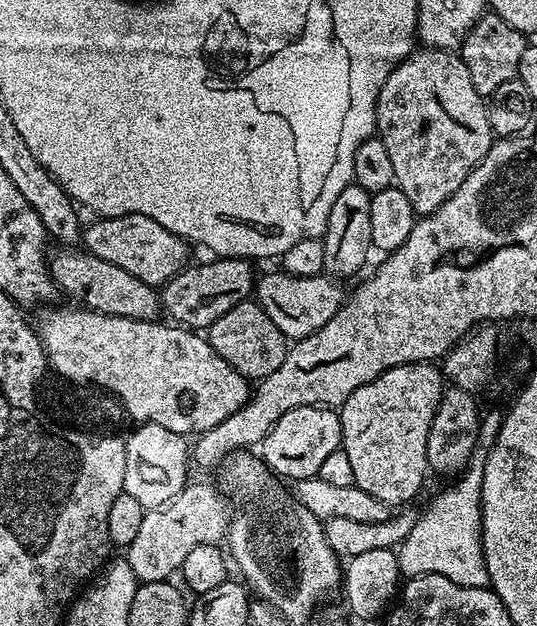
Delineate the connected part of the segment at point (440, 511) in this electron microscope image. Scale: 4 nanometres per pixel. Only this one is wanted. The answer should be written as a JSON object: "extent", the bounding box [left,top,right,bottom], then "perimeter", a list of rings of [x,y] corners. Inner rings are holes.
{"extent":[397,411,504,588],"perimeter":[[[482,411],[479,419],[479,435],[475,441],[475,451],[471,454],[466,466],[454,479],[452,486],[447,486],[418,515],[413,530],[409,532],[397,547],[399,555],[399,573],[404,579],[416,578],[422,574],[445,576],[445,580],[453,580],[453,584],[461,584],[469,588],[481,588],[489,583],[489,572],[485,566],[483,555],[483,529],[481,528],[481,480],[485,478],[485,460],[487,452],[493,448],[497,440],[497,432],[501,432],[504,411]]]}

